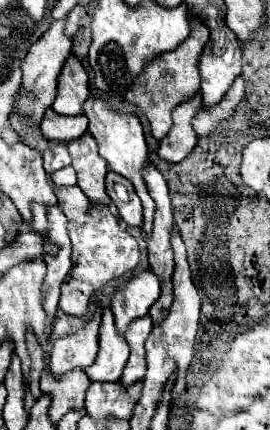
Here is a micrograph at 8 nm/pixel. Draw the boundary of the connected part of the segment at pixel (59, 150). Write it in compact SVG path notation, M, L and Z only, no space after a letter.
M49 143L47 151L43 153L43 161L45 161L43 167L45 167L45 171L49 175L53 171L57 171L57 169L63 169L65 165L71 165L71 157L69 157L69 153L67 153L63 143Z

